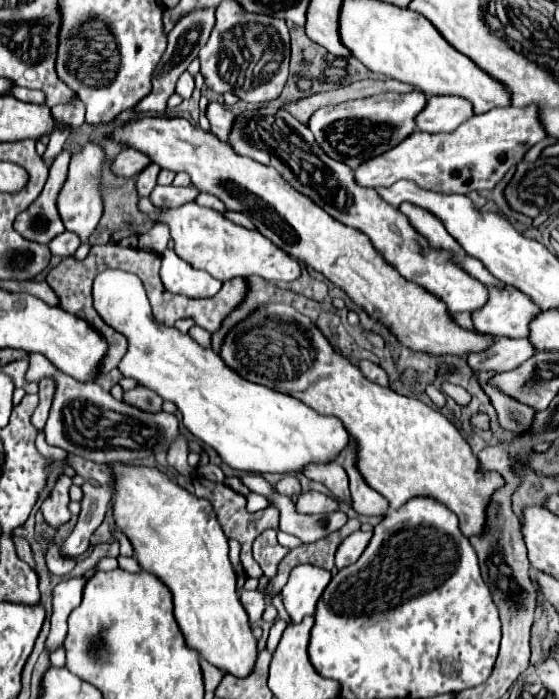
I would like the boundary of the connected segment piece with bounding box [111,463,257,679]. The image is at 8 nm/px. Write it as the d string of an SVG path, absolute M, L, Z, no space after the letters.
M115 463L111 465L111 471L115 475L111 503L115 523L129 537L139 565L159 577L173 593L175 619L181 627L187 647L195 649L199 657L207 659L223 673L229 673L239 679L249 677L257 661L257 639L251 633L249 617L237 597L237 579L227 557L227 537L223 535L223 529L217 523L211 503L191 495L165 473L153 467L123 467Z

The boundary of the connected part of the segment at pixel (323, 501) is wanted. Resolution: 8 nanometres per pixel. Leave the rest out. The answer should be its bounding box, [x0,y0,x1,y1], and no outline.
[297,491,339,515]

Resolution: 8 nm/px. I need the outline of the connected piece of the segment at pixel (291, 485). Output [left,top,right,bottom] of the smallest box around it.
[277,475,303,497]

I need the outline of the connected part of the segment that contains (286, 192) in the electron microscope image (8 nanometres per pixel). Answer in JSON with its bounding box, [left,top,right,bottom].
[113,117,489,357]

